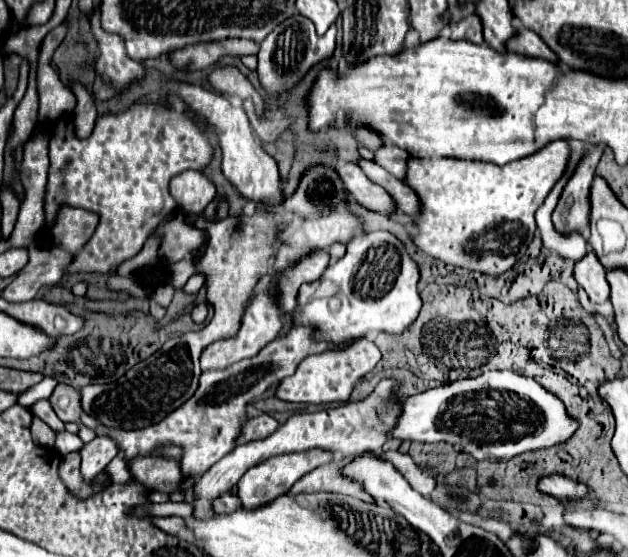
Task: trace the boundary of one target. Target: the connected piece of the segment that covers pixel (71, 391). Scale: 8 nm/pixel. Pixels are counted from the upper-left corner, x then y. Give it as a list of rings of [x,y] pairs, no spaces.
[[[60,385],[60,389],[54,389],[54,393],[50,395],[50,403],[62,421],[74,421],[74,423],[80,421],[82,407],[80,407],[78,389]]]

